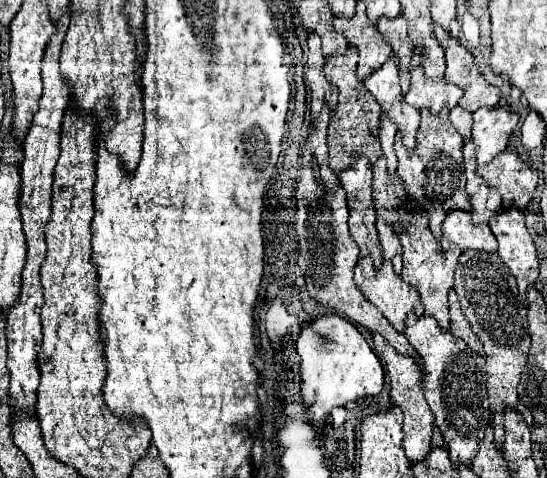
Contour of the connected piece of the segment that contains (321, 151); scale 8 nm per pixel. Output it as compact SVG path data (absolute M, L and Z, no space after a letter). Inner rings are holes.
M323 105L321 113L311 121L309 125L309 137L305 141L305 147L301 149L301 175L297 179L295 187L295 233L299 241L299 267L303 271L307 291L309 295L319 301L321 305L327 305L331 311L365 325L369 331L381 333L397 351L413 353L417 355L417 361L421 363L419 353L409 345L403 333L395 331L391 323L383 317L383 313L369 303L363 293L353 283L353 269L359 261L359 245L353 243L353 237L349 235L347 227L347 203L345 203L345 191L339 183L339 177L329 167L329 155L327 155L327 125L331 119L329 105ZM313 159L319 165L319 177L313 173ZM337 195L343 195L343 205L337 205Z

